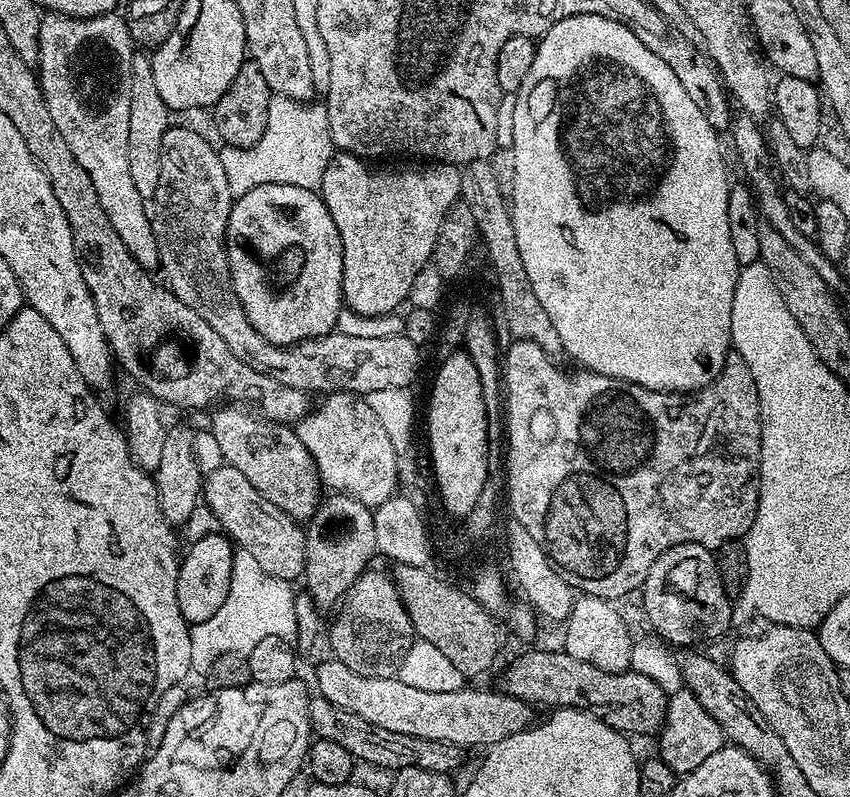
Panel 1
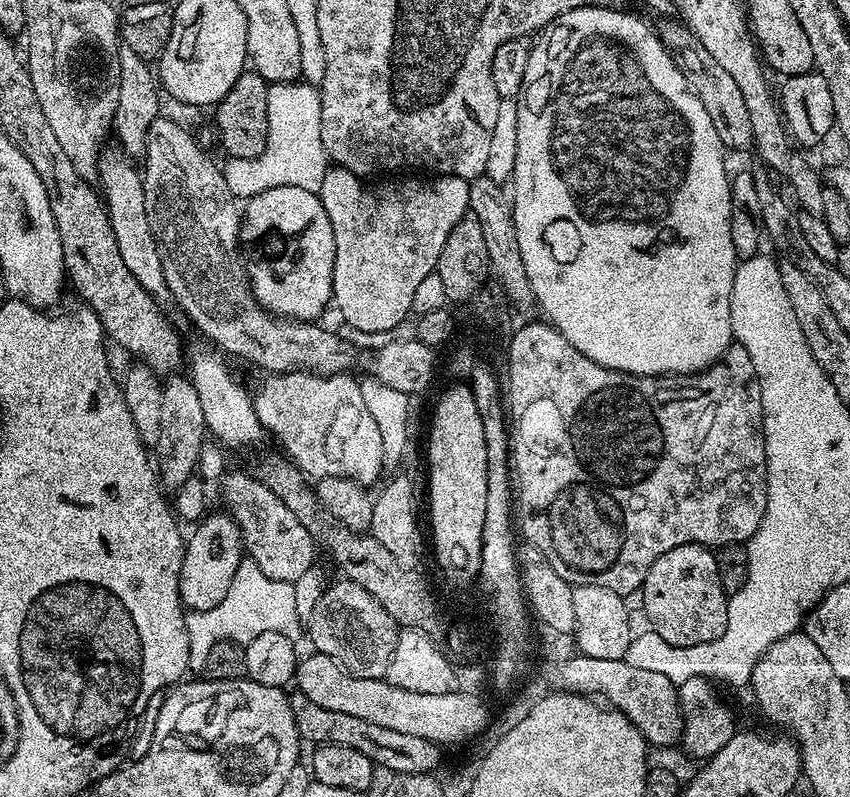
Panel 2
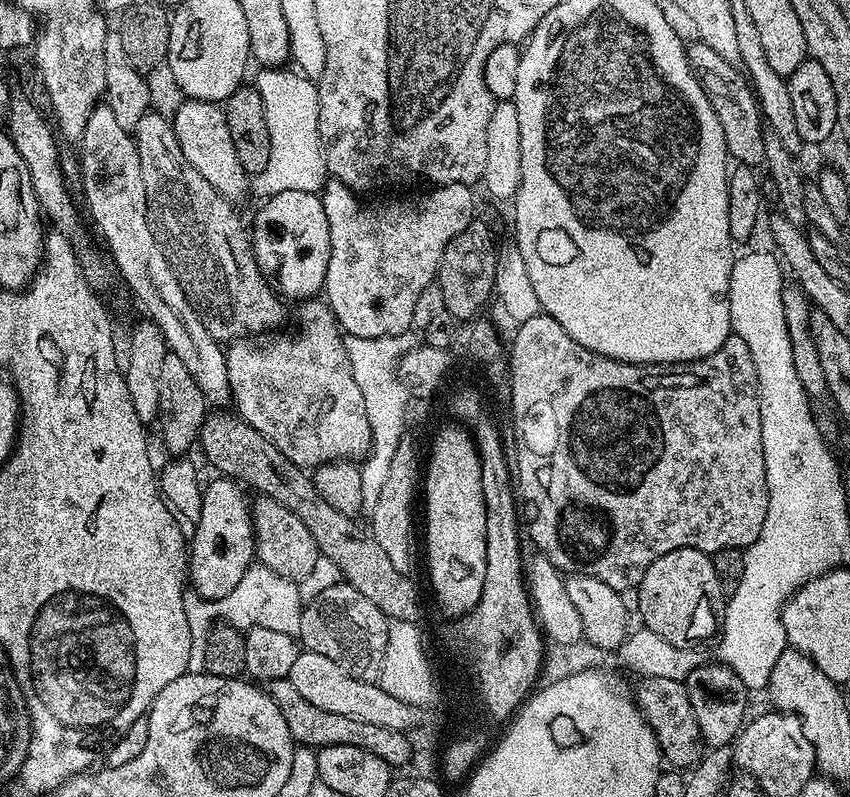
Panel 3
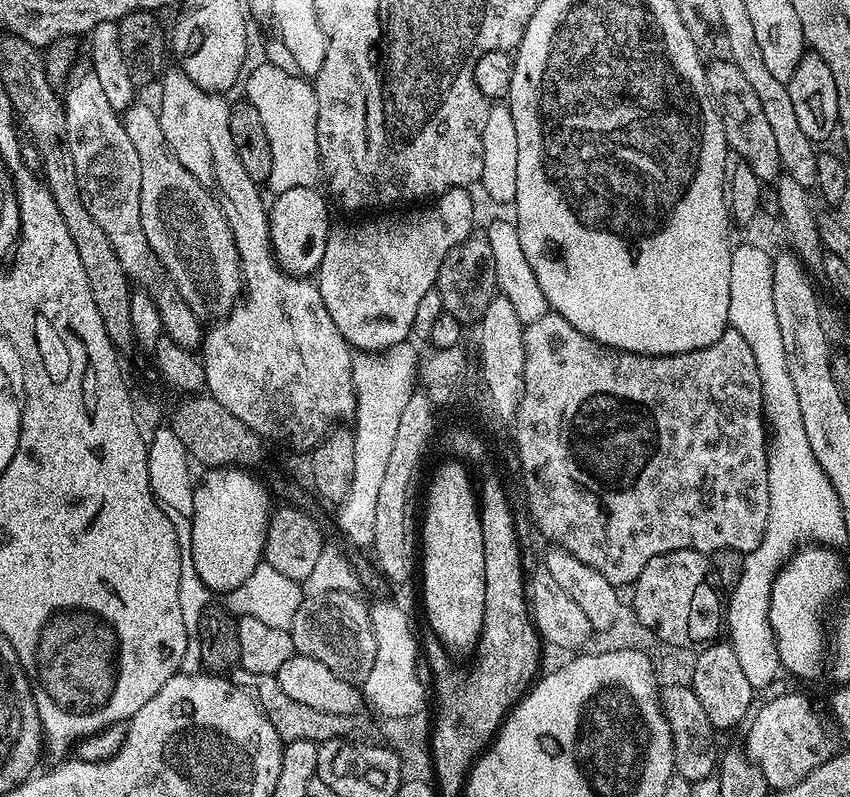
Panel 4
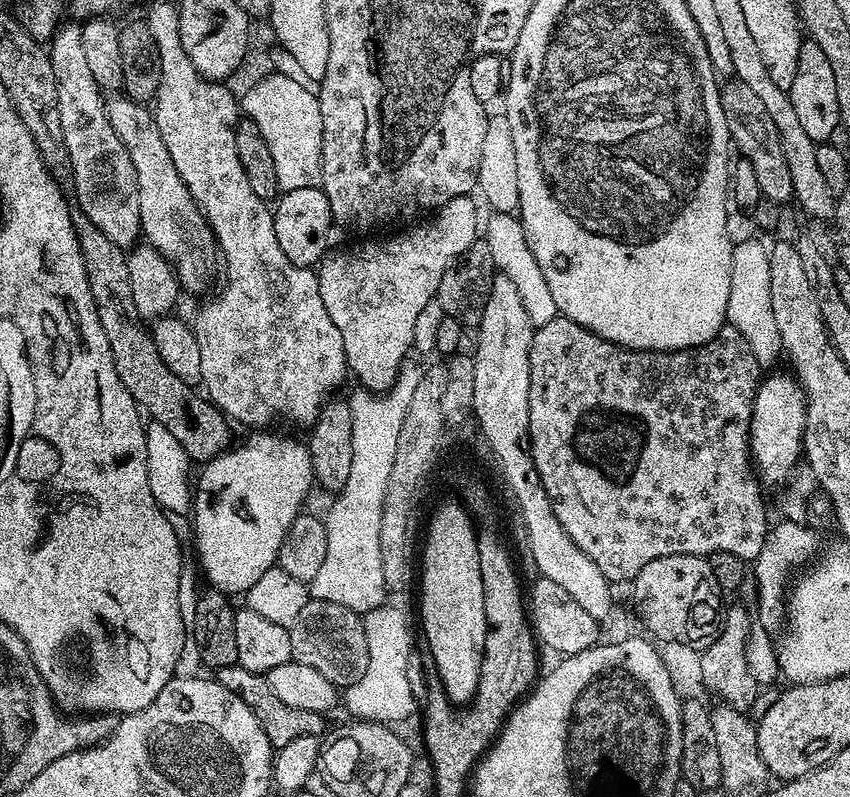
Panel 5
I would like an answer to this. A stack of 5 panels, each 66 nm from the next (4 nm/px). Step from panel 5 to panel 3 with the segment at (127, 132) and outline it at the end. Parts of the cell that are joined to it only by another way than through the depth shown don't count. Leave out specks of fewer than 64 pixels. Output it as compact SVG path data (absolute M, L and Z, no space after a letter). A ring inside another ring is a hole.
M149 110L146 114L142 114L134 133L138 158L142 166L142 182L146 182L146 214L150 222L150 234L154 234L154 242L158 242L158 246L162 246L162 254L166 254L166 262L170 262L170 270L174 270L174 278L178 278L178 286L182 286L182 294L186 294L186 298L190 302L190 306L194 306L198 318L202 318L202 326L206 326L206 330L210 330L214 339L221 342L235 342L252 334L248 332L271 333L276 330L271 330L271 328L276 328L280 324L280 303L282 300L270 287L269 281L264 279L260 267L256 264L256 259L252 257L250 236L246 231L246 224L240 221L240 216L236 213L237 205L233 201L227 200L222 194L218 194L218 190L214 190L214 186L210 186L210 182L206 182L206 178L202 178L202 174L198 174L198 170L194 170L194 166L186 160L178 146L178 138L172 129L171 119L156 111Z

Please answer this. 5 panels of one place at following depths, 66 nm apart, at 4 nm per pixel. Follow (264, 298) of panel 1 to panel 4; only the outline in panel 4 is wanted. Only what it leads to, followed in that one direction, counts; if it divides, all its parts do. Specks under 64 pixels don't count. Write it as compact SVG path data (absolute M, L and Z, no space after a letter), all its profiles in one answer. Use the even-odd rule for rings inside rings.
M315 187L295 188L279 193L268 208L268 229L272 253L280 264L280 269L291 276L308 278L319 269L322 254L326 254L326 242L330 231L328 224L328 204L323 191L316 192Z

